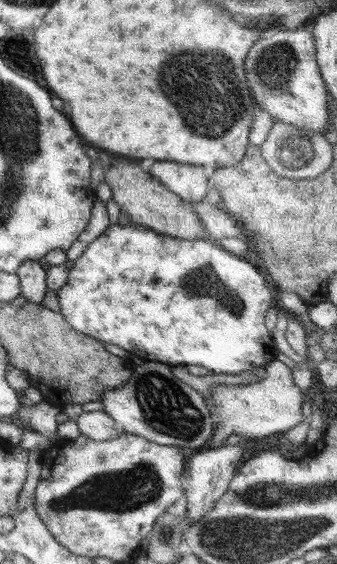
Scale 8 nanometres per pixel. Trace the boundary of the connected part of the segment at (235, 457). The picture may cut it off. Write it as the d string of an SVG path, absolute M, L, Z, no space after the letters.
M222 446L204 448L193 451L188 455L185 470L187 471L188 486L184 492L187 500L186 519L184 525L189 525L207 512L213 510L215 503L227 492L231 484L232 476L237 470L237 466L243 462L243 446Z

